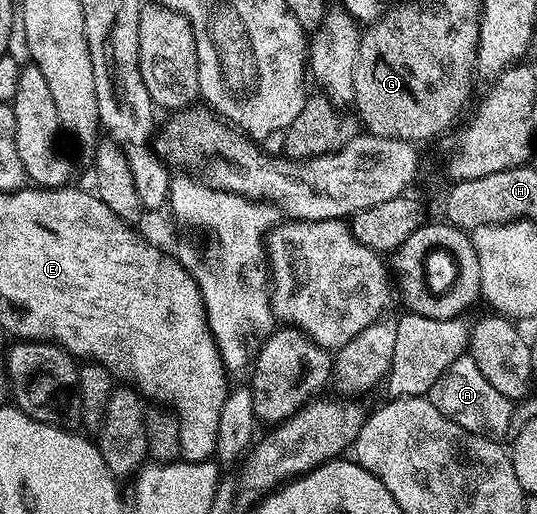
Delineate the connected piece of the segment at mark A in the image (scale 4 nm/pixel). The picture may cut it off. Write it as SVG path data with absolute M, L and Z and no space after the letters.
M468 353L457 358L437 379L428 393L428 398L440 413L449 420L456 421L461 428L468 429L469 432L500 441L510 429L513 402L489 384L475 359Z

